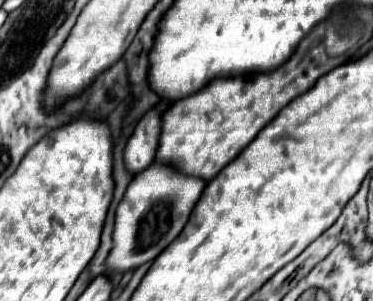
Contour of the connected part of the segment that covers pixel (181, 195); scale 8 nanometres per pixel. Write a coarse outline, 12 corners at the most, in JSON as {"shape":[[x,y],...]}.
{"shape":[[156,165],[116,209],[106,265],[158,257],[188,223],[206,181]]}

